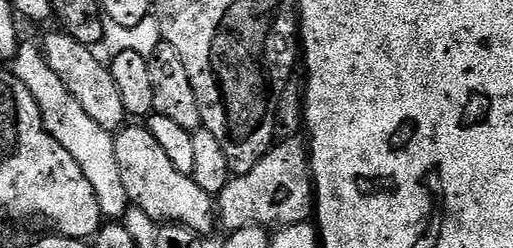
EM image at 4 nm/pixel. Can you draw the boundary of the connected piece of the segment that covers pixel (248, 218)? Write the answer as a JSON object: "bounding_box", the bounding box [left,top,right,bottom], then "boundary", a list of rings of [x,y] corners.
{"bounding_box":[216,138,316,231],"boundary":[[[296,138],[279,140],[252,167],[252,171],[231,176],[224,191],[216,197],[216,221],[226,231],[243,229],[249,225],[281,227],[309,222],[316,205],[314,183],[310,176],[308,149]]]}

